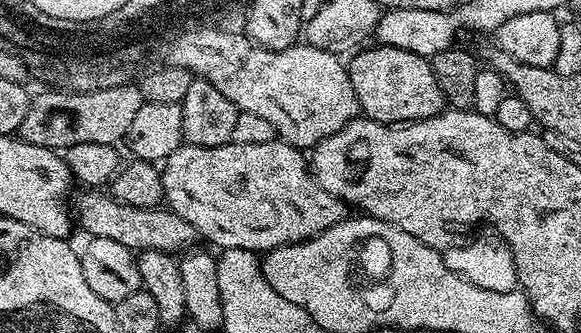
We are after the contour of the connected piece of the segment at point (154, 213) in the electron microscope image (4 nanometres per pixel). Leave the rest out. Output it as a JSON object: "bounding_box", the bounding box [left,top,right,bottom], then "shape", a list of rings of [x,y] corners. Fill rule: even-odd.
{"bounding_box":[77,189,197,253],"shape":[[[87,189],[79,199],[77,207],[77,223],[84,227],[88,236],[97,239],[108,239],[125,245],[133,253],[140,251],[165,251],[168,253],[183,253],[194,248],[197,236],[193,225],[185,221],[177,213],[158,207],[134,207],[118,203],[110,194],[99,189]]]}

